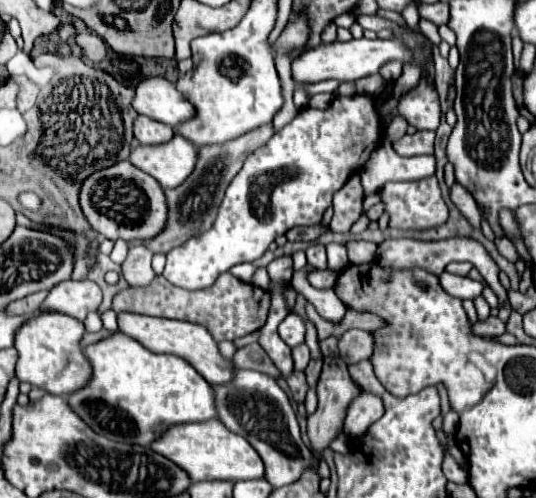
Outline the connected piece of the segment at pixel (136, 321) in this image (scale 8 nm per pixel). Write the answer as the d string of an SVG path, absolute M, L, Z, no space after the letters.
M118 314L118 328L120 332L132 336L142 346L146 346L152 352L158 354L178 354L188 364L194 366L194 370L212 386L222 386L234 380L234 362L232 358L224 358L218 350L216 340L202 324L194 322L182 322L182 320L168 320L168 318L154 318L154 316L140 316L140 314Z

